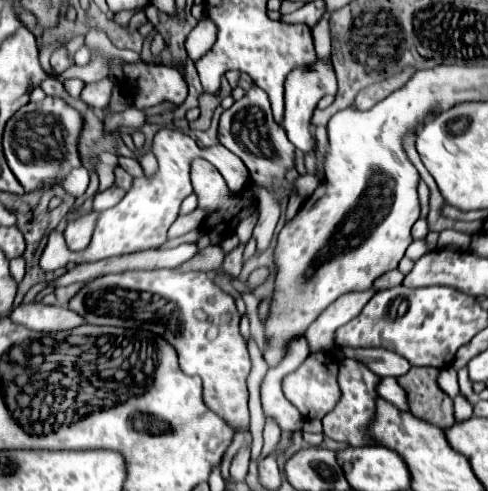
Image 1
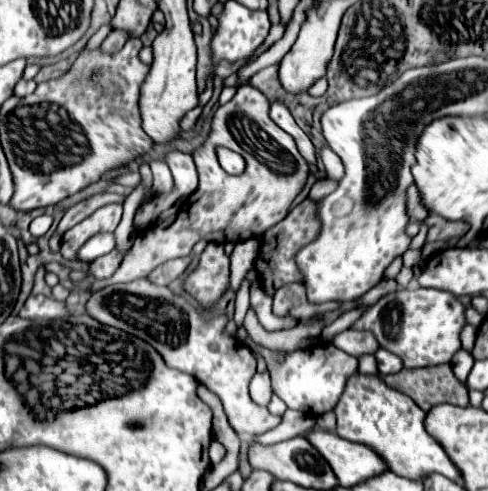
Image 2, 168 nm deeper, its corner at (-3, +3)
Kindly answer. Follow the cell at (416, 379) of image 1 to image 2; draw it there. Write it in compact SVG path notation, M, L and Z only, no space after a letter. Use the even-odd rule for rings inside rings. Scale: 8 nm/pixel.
M450 363L424 369L402 369L394 375L384 375L384 383L412 397L422 411L430 411L430 407L438 403L468 405L468 389L452 375Z

